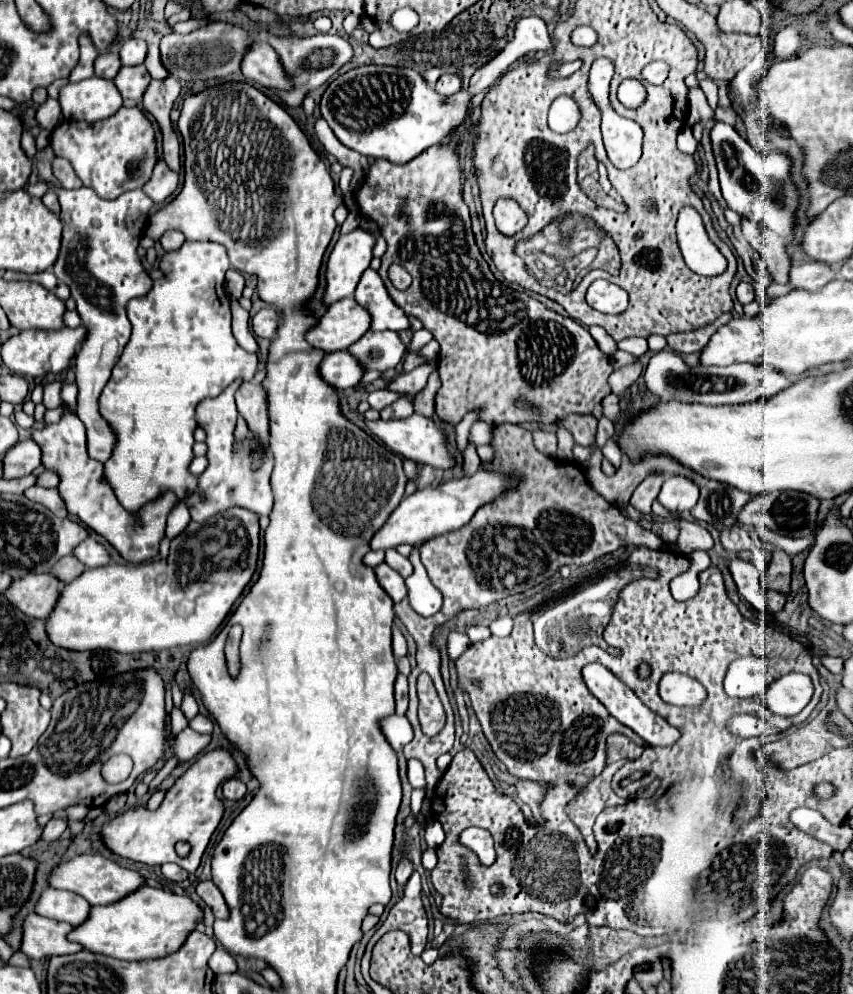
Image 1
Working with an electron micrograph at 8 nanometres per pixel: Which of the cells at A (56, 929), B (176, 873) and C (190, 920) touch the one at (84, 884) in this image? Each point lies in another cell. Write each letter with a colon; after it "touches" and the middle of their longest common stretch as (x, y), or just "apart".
A: apart
B: apart
C: touches (120, 899)

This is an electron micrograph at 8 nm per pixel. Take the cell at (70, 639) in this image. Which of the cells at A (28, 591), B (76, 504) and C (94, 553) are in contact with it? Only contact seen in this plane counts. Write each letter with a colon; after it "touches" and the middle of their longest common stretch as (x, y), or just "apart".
A: touches (56, 602)
B: touches (142, 562)
C: touches (99, 566)

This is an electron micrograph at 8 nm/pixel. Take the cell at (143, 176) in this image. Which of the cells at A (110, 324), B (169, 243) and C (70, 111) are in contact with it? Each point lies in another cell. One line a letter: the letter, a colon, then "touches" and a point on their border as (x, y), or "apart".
A: touches (109, 199)
B: apart
C: touches (94, 121)

